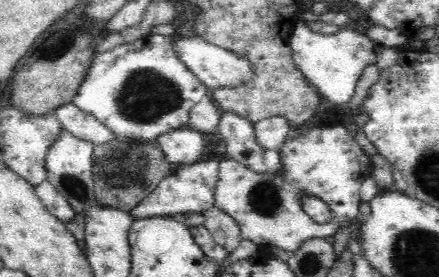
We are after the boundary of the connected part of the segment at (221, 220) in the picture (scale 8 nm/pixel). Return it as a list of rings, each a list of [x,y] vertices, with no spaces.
[[[216,206],[205,213],[204,226],[211,232],[213,240],[231,256],[242,241],[239,224]]]

